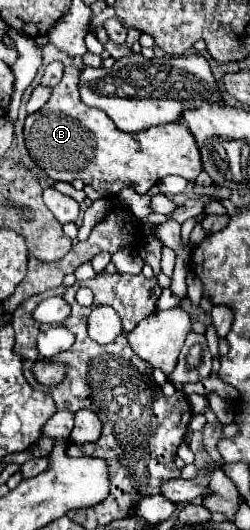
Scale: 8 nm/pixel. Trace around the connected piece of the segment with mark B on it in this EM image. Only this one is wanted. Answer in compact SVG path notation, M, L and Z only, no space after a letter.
M75 64L65 66L63 80L53 88L49 102L25 120L25 146L35 164L53 180L73 182L81 178L101 194L117 196L123 188L147 194L151 186L169 174L183 176L191 182L199 176L203 168L201 154L183 120L127 134L119 130L103 110L81 102L79 74L81 68Z

